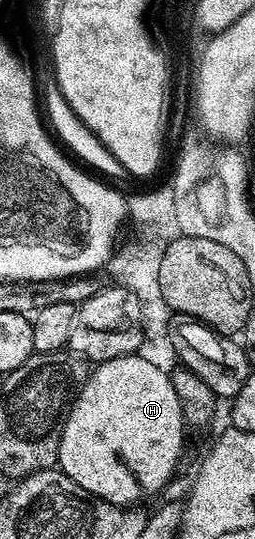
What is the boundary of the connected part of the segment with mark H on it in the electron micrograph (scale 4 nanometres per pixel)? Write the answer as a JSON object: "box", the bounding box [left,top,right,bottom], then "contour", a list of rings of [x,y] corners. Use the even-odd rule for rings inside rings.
{"box":[57,356,185,506],"contour":[[[141,356],[116,357],[100,362],[94,368],[97,370],[86,379],[85,386],[78,393],[76,390],[61,426],[57,456],[61,472],[79,483],[83,491],[91,491],[91,495],[111,504],[132,506],[159,492],[172,479],[177,460],[181,457],[181,448],[185,445],[185,416],[179,395],[175,395],[175,387],[171,387],[169,373]]]}

